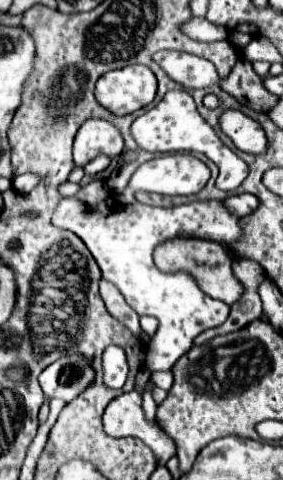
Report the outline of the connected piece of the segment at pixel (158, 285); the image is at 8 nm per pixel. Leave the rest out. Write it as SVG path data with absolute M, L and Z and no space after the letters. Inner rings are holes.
M124 190L122 194L110 192L102 202L98 202L94 206L88 206L86 202L80 204L80 200L76 197L66 198L61 201L57 209L64 214L62 218L57 218L57 223L54 225L74 232L88 246L88 250L92 252L94 260L98 262L98 266L102 270L102 278L112 282L122 292L128 306L132 306L140 316L154 316L158 320L158 330L146 346L146 368L150 372L172 370L172 366L178 362L178 358L184 356L192 348L192 340L200 332L204 332L208 328L216 328L226 320L226 304L204 294L188 272L162 274L152 260L156 246L160 246L162 242L174 240L174 238L200 238L200 240L212 240L212 242L226 244L226 246L238 244L244 236L244 232L240 228L240 216L232 214L222 202L206 200L206 202L192 202L192 204L184 204L184 206L176 206L176 208L154 208L154 206L146 206L146 204L138 202L130 192Z

